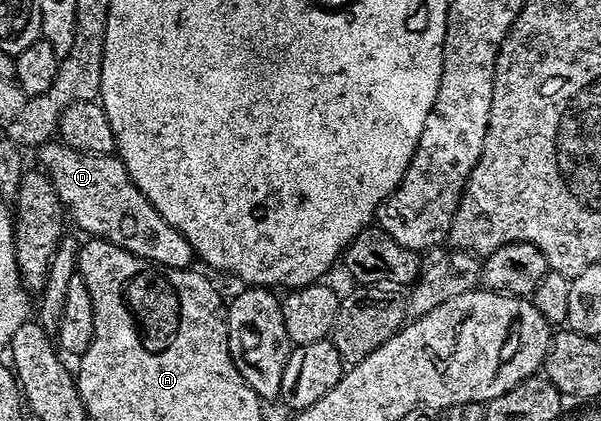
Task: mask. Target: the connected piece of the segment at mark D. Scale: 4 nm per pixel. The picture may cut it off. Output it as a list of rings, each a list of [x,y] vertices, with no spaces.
[[[52,139],[44,145],[40,145],[37,150],[39,156],[38,164],[42,172],[47,174],[48,179],[53,183],[53,187],[59,196],[59,202],[64,210],[84,229],[87,233],[92,233],[92,238],[108,245],[115,245],[124,253],[137,255],[140,261],[153,261],[155,264],[165,269],[186,269],[193,261],[191,244],[145,199],[145,195],[133,183],[129,171],[119,160],[118,156],[105,153],[83,153],[80,149],[70,149],[64,145],[62,140]]]

